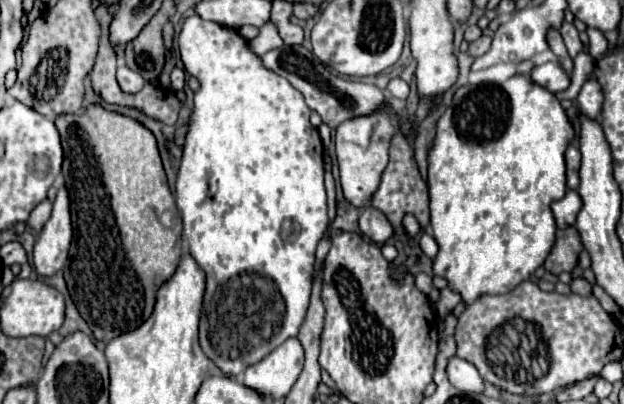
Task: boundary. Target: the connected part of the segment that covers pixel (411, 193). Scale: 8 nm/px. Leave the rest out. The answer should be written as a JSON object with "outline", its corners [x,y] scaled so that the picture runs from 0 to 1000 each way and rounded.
{"outline":[[[635,327],[628,337],[628,351],[625,351],[625,401],[612,431],[612,450],[609,450],[609,465],[603,470],[603,480],[596,485],[596,510],[606,515],[609,525],[619,530],[619,540],[625,545],[625,554],[631,559],[631,579],[635,584],[647,584],[651,569],[644,559],[644,540],[651,530],[663,530],[673,564],[679,569],[689,550],[689,515],[686,515],[686,460],[683,450],[676,446],[673,426],[670,426],[670,411],[667,411],[667,396],[663,396],[663,366],[660,356],[654,351],[654,342],[644,332],[644,327]]]}

